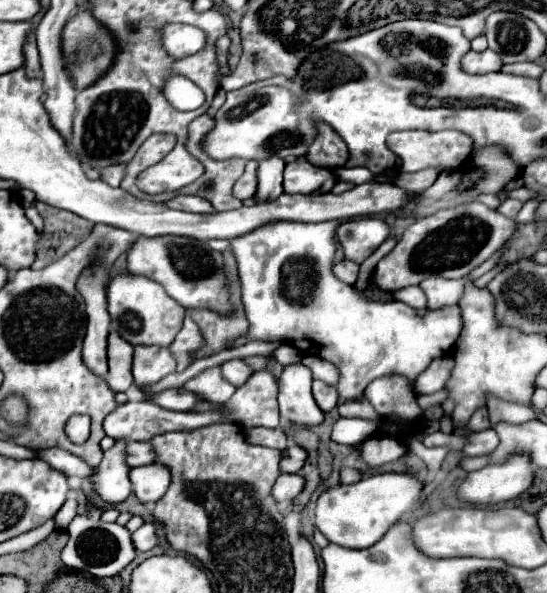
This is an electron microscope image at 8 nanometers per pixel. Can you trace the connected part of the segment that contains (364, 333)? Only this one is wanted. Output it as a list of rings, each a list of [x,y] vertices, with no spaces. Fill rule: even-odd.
[[[272,221],[256,227],[248,235],[240,235],[230,241],[230,251],[238,265],[238,277],[242,281],[242,303],[248,315],[248,335],[234,341],[240,347],[248,341],[288,341],[296,349],[308,355],[318,355],[332,361],[340,369],[340,399],[356,399],[362,395],[368,383],[378,377],[400,375],[414,389],[414,381],[428,369],[434,359],[444,357],[456,343],[462,319],[460,307],[446,305],[440,309],[412,309],[402,301],[376,303],[360,297],[360,291],[352,285],[338,281],[332,275],[334,259],[334,233],[338,221],[324,223],[300,223],[300,221]]]

